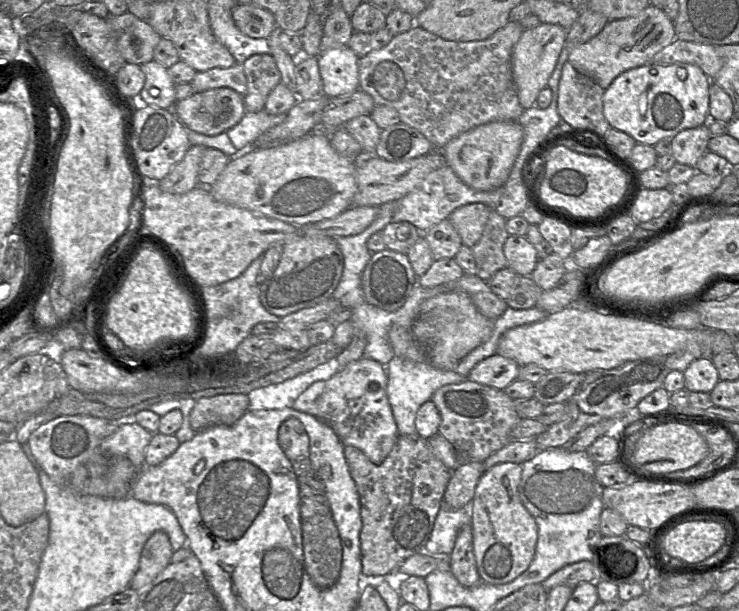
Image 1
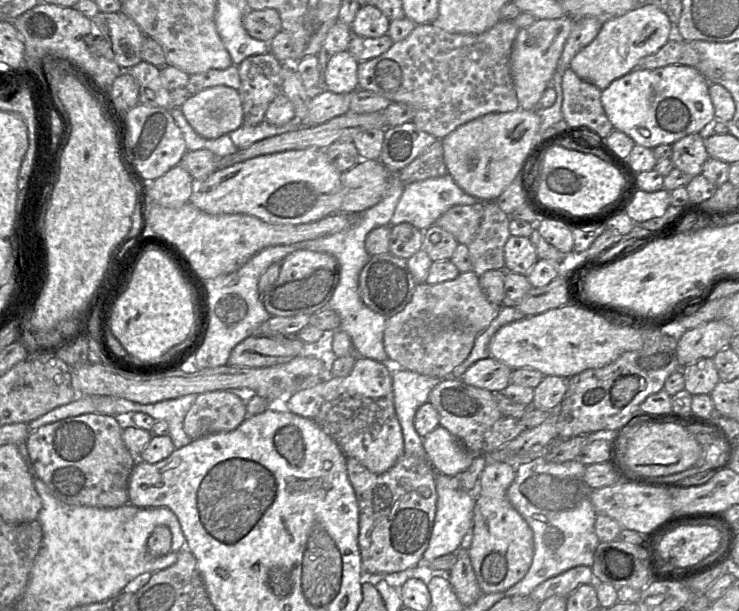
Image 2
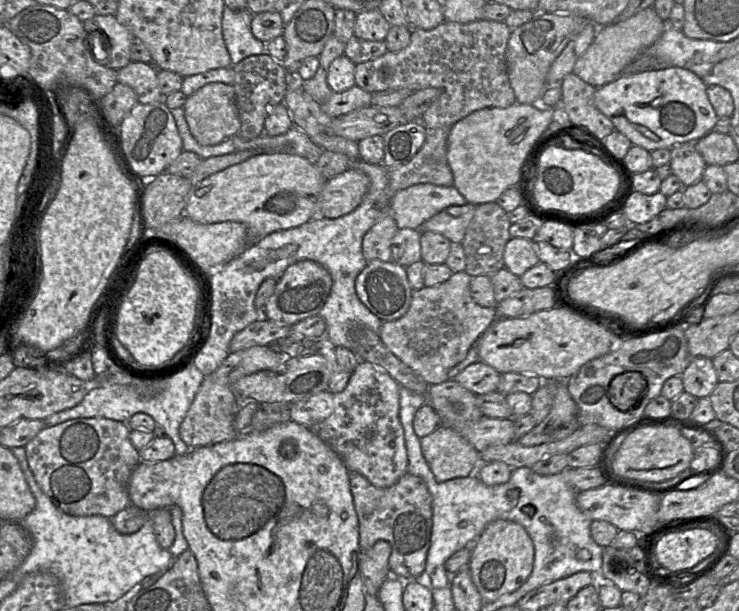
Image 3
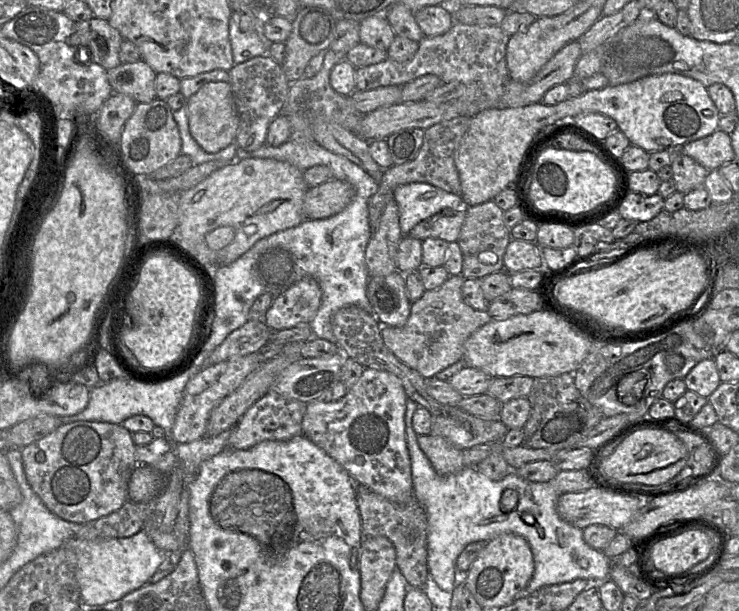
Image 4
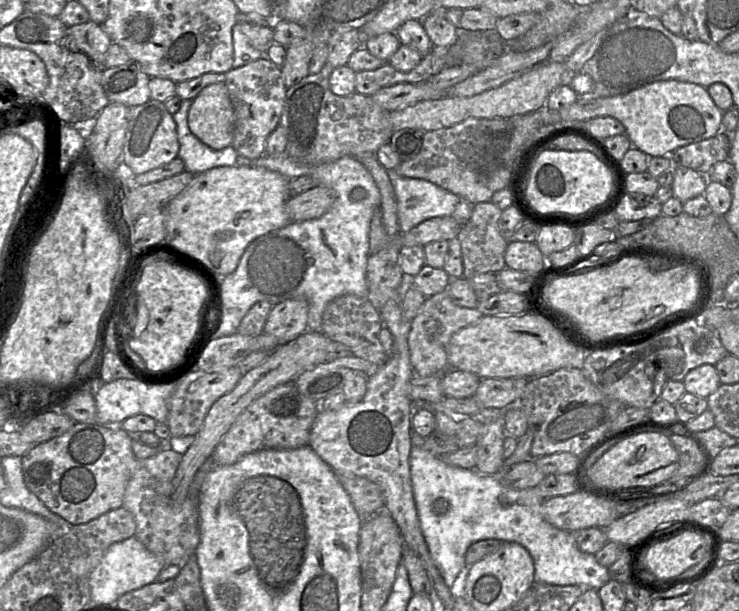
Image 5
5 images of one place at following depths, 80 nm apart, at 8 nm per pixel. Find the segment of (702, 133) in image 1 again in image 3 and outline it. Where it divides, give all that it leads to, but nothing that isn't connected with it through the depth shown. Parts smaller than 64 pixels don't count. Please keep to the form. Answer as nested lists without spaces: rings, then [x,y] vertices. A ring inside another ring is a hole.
[[[685,142],[671,149],[672,174],[679,178],[684,187],[702,180],[707,164],[695,147],[695,142]]]

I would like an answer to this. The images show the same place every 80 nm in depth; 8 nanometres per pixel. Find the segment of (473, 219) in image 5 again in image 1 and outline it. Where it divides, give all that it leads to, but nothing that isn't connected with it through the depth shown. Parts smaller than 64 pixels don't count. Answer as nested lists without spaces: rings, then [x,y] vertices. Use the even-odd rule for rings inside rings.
[[[491,209],[481,239],[472,247],[478,268],[478,276],[485,282],[499,270],[507,267],[504,244],[509,236],[506,220]]]

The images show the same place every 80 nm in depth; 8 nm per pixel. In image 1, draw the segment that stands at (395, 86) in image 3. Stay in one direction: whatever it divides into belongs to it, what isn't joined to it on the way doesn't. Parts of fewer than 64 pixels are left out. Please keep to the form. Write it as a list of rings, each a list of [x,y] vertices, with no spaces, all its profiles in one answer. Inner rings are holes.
[[[509,20],[504,27],[497,30],[487,39],[456,42],[445,40],[414,24],[410,30],[395,35],[385,47],[372,51],[359,59],[359,89],[370,95],[376,105],[395,109],[399,114],[400,123],[406,124],[422,133],[433,145],[433,149],[442,149],[450,140],[474,127],[496,121],[517,121],[523,113],[524,108],[519,102],[512,77],[512,52],[523,31],[524,29],[519,21]]]

